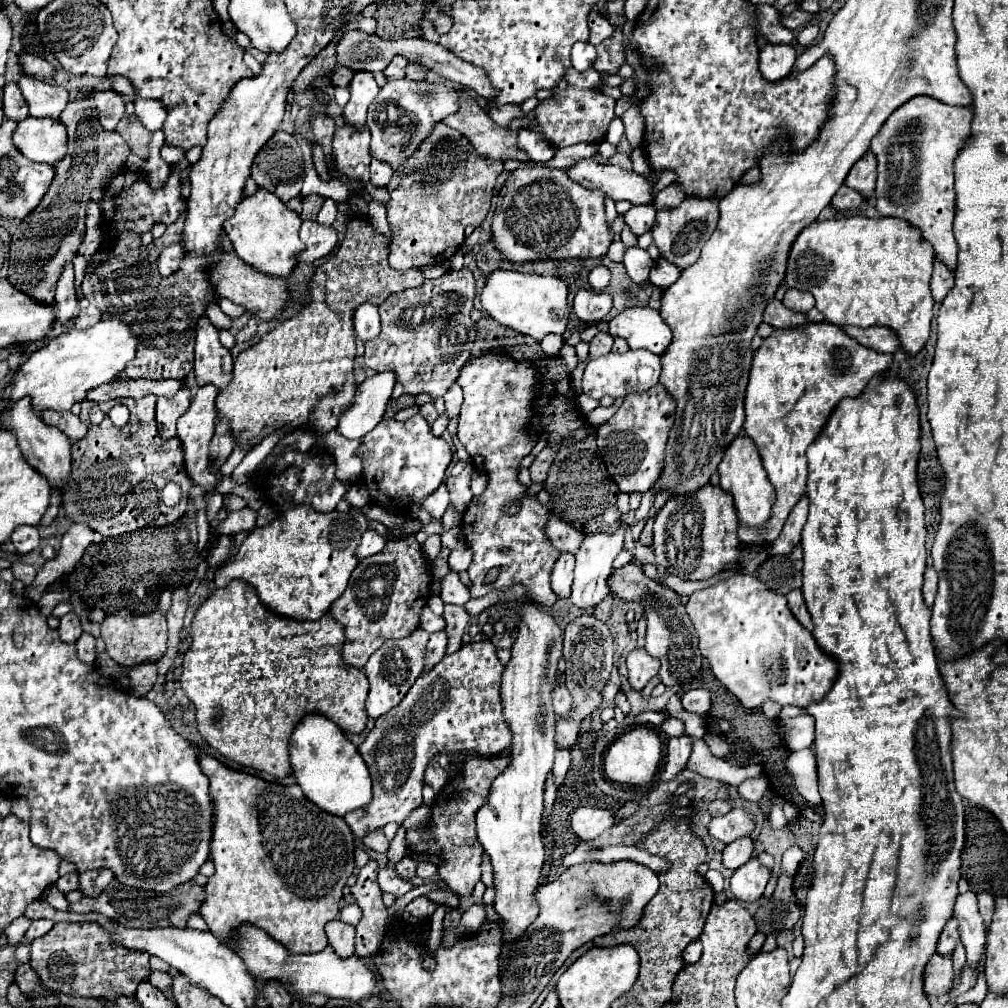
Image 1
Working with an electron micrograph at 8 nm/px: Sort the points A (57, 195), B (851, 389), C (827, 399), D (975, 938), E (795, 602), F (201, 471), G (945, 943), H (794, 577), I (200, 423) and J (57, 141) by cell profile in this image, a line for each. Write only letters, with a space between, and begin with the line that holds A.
A
B C
D
E
F I
G
H
J

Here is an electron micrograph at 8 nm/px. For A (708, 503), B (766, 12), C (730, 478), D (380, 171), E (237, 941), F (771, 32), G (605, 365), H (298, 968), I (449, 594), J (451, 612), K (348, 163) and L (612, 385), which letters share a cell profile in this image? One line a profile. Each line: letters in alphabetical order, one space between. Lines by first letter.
A
B F
C
D
E H
G L
I
J
K

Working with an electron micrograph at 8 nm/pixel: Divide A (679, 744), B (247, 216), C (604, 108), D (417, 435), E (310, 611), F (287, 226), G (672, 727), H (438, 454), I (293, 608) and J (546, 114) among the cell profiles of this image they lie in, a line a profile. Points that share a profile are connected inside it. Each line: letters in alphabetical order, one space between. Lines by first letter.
A
B F
C J
D H
E I
G

